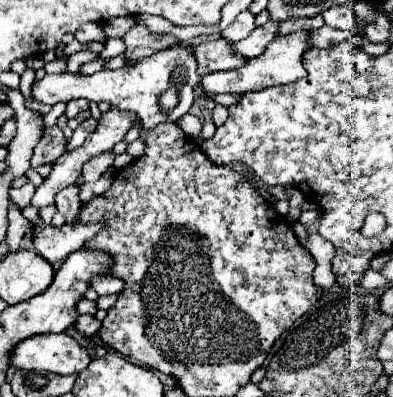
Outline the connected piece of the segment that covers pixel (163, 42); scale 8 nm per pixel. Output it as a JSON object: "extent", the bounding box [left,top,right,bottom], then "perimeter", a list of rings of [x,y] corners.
{"extent":[123,24,177,60],"perimeter":[[[135,24],[123,36],[123,42],[127,46],[127,50],[125,50],[127,60],[141,60],[145,56],[151,56],[151,54],[175,44],[177,38],[173,34],[155,34],[151,30],[147,30],[147,26]]]}

